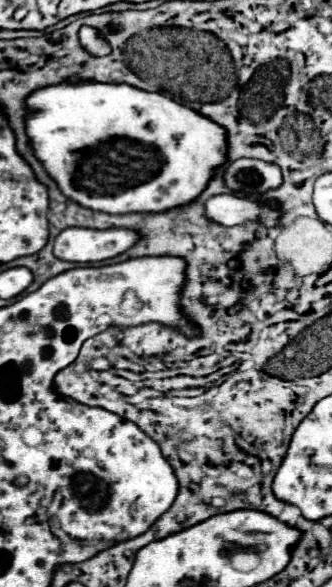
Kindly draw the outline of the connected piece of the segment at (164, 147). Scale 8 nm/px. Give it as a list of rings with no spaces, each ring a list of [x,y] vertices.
[[[63,80],[33,90],[25,98],[25,108],[29,146],[47,174],[69,200],[107,214],[165,212],[189,204],[205,190],[215,166],[223,164],[227,154],[227,134],[219,124],[159,92],[145,92],[129,84]]]

